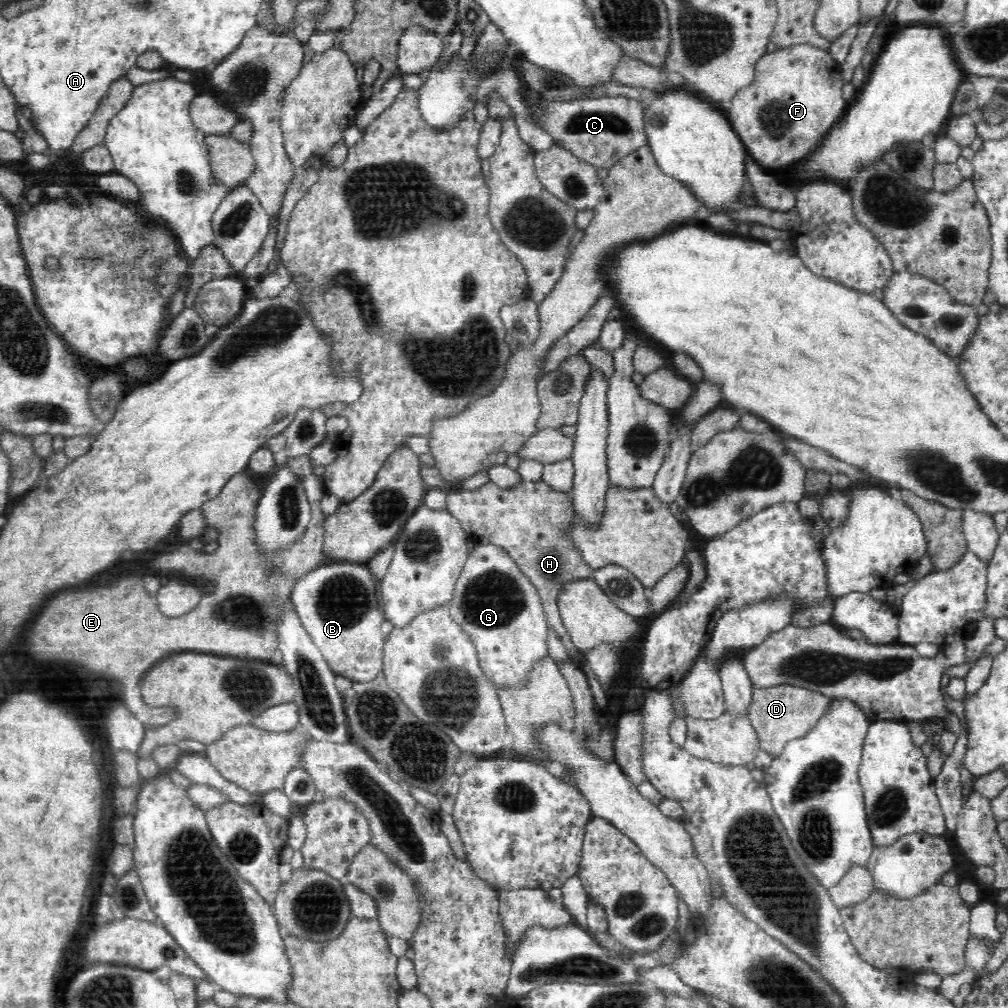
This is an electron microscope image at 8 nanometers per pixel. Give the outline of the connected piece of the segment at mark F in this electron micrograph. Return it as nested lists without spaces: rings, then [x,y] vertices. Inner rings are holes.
[[[810,44],[777,49],[772,54],[764,55],[755,64],[755,79],[752,84],[736,92],[728,107],[728,120],[732,128],[744,143],[747,155],[764,168],[778,168],[795,164],[802,157],[808,156],[818,147],[821,139],[836,124],[847,107],[843,96],[845,83],[841,78],[841,67],[831,56],[830,51],[821,51]]]

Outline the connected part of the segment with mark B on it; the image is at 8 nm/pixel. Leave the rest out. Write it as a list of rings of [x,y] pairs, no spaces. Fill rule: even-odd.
[[[337,562],[330,567],[320,567],[314,572],[308,572],[292,587],[290,599],[302,627],[320,649],[332,671],[353,680],[354,683],[374,680],[380,674],[383,670],[385,644],[381,626],[385,616],[378,602],[376,583],[366,563]]]

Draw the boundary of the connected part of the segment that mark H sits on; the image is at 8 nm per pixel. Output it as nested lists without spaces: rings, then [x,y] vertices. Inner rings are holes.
[[[488,481],[475,490],[452,492],[447,497],[447,510],[460,522],[461,528],[475,543],[493,544],[508,551],[519,570],[536,587],[544,612],[560,639],[568,656],[576,666],[582,666],[584,653],[572,644],[559,615],[557,598],[568,581],[579,578],[594,579],[596,570],[584,561],[573,540],[573,523],[576,520],[573,496],[562,495],[544,481],[522,481],[510,488],[500,488]]]

